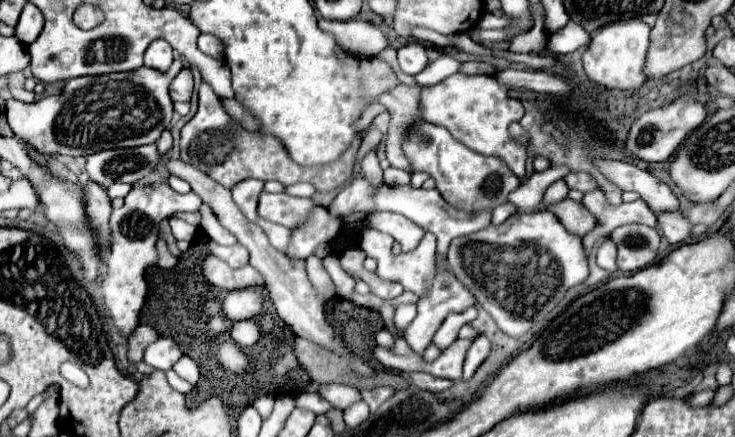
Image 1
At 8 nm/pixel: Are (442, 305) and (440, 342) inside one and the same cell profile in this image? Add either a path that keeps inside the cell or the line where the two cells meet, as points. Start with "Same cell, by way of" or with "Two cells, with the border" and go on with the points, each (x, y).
Two cells, with the border (432, 343), (435, 332), (437, 332), (443, 320), (450, 313), (463, 312), (463, 310), (470, 307), (477, 308)

